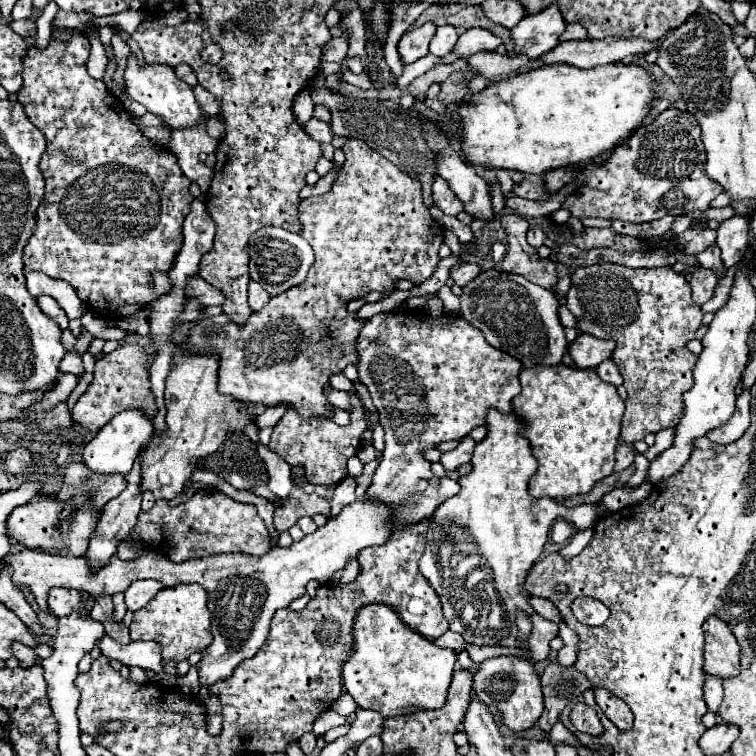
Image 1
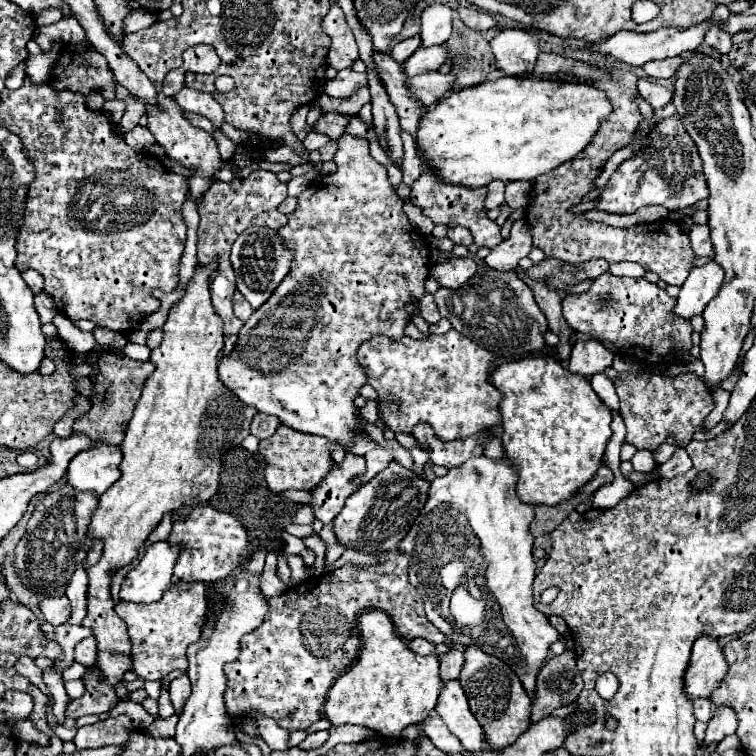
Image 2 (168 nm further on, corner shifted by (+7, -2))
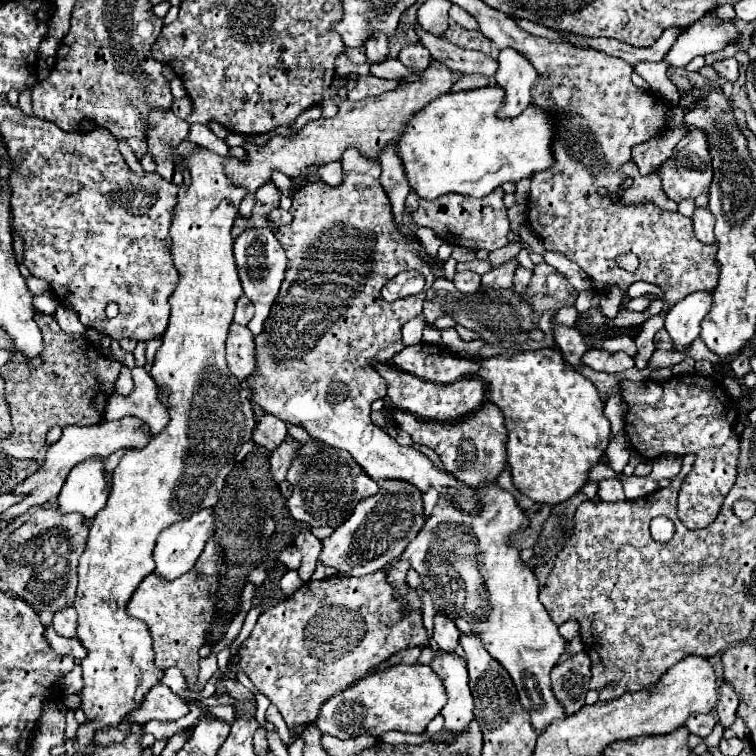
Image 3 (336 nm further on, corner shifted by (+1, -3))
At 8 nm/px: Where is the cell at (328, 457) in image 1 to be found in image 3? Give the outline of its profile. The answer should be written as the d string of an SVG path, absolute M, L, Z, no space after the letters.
M286 435L286 439L272 451L272 455L270 455L270 473L272 473L272 479L274 479L276 485L286 481L286 473L290 469L292 459L298 453L298 449L300 449L300 443L294 437Z

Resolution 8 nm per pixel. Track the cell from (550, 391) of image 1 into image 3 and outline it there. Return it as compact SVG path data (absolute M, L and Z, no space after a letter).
M540 349L526 351L516 357L490 357L480 363L478 373L488 383L490 399L500 407L508 429L508 465L512 471L514 487L536 503L556 505L576 495L588 481L588 473L602 461L610 443L610 421L604 415L604 403L586 377L572 371L558 351Z

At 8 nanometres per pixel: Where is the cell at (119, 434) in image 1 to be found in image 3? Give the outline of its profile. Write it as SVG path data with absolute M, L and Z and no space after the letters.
M86 459L86 463L80 463L70 471L58 495L58 505L64 513L78 511L86 519L92 519L104 509L108 499L104 461L106 459Z

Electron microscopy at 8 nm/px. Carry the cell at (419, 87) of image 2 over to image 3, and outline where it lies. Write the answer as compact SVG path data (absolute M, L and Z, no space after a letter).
M462 75L454 85L452 91L462 91L462 89L476 89L476 87L486 87L488 79L482 75Z

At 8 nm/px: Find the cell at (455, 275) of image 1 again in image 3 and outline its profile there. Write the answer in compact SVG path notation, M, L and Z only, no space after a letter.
M458 271L452 281L462 293L474 293L480 289L480 275L476 271Z

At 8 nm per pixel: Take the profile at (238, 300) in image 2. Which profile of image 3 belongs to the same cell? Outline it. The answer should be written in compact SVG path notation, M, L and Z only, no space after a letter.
M242 295L242 297L238 299L238 305L236 305L234 321L240 323L240 325L246 325L246 323L250 323L252 315L254 315L254 305L252 305L252 303Z

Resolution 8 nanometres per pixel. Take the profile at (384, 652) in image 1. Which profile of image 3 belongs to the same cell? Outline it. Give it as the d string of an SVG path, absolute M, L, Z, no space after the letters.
M394 665L386 671L374 671L352 683L342 693L330 697L316 719L316 727L322 733L330 733L338 739L350 739L358 735L380 737L386 731L422 733L426 725L446 705L446 689L434 669L428 665Z

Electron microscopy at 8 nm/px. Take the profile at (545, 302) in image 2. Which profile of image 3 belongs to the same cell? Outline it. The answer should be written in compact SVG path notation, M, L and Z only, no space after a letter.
M552 321L552 333L554 333L554 341L560 347L562 357L570 363L570 365L580 365L582 355L590 349L588 341L582 337L582 333L576 327L568 327L568 325L560 325Z

